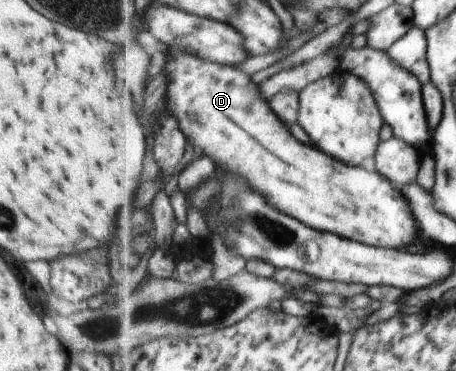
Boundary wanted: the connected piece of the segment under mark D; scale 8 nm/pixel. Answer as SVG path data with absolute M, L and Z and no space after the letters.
M165 47L165 51L169 51L169 61L167 61L165 65L159 65L159 67L162 67L162 69L165 67L165 73L167 73L167 79L169 79L169 87L167 87L167 99L169 99L168 107L169 111L171 111L169 115L173 115L176 118L178 127L180 131L183 131L187 141L189 141L193 147L201 149L203 155L211 157L217 165L227 167L229 173L239 175L239 177L247 177L249 183L253 183L253 187L257 187L257 191L265 191L265 195L269 195L269 199L273 199L273 207L281 207L281 211L285 211L287 215L297 215L297 219L301 219L303 223L309 223L309 227L321 227L321 231L331 231L331 233L337 233L337 235L345 235L345 237L349 237L349 239L357 239L357 241L361 241L361 243L371 243L371 245L375 245L375 247L405 249L409 243L415 241L419 229L417 229L417 223L415 223L415 219L413 219L411 207L409 207L409 203L407 203L409 199L405 199L405 197L399 193L399 189L395 189L383 175L371 173L371 171L367 171L367 169L363 169L363 167L353 167L353 165L341 163L339 159L333 159L331 155L323 153L321 149L315 149L315 147L309 147L309 145L297 141L297 139L291 135L291 131L287 129L287 125L273 113L270 103L267 103L267 101L263 99L263 95L261 95L261 91L259 91L259 86L251 81L251 77L247 75L245 71L241 71L241 69L237 69L233 66L227 66L226 64L204 61L203 59L199 59L197 55L191 55L191 53L187 53L187 51L183 51L183 49L167 49L167 47Z

